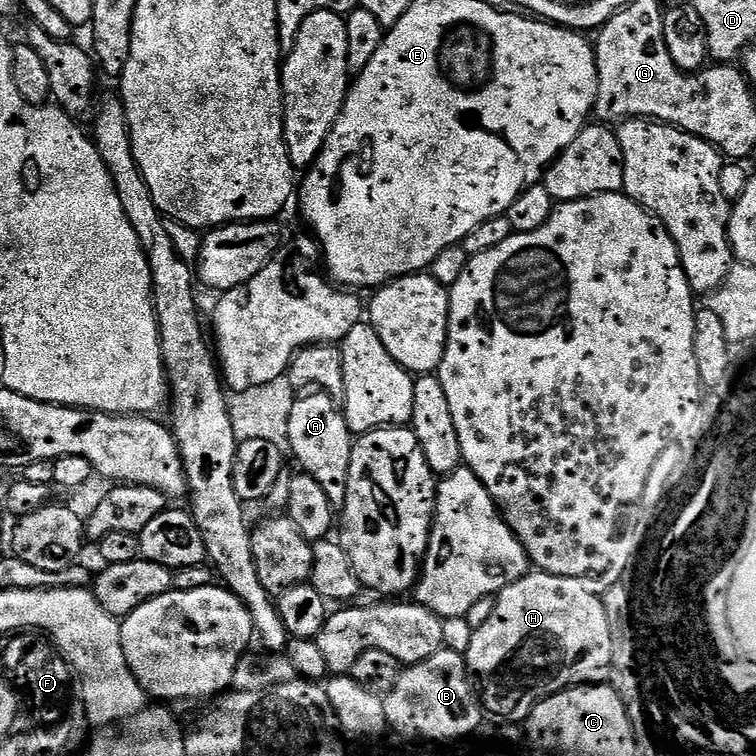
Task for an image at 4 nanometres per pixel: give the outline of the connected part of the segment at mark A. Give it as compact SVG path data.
M304 390L294 402L286 427L288 447L304 463L330 498L333 509L343 509L350 482L350 458L354 443L353 429L348 427L337 397L325 390Z

